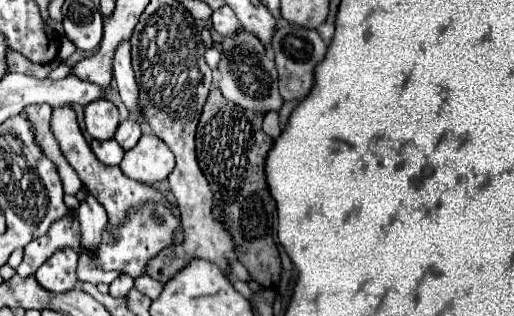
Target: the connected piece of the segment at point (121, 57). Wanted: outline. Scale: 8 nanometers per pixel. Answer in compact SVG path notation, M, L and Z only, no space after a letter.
M119 42L117 50L115 50L115 62L113 62L113 76L121 94L123 104L127 106L127 110L135 116L135 120L139 122L141 114L139 114L139 106L137 106L137 82L135 82L135 74L131 68L131 52L129 52L129 42Z

